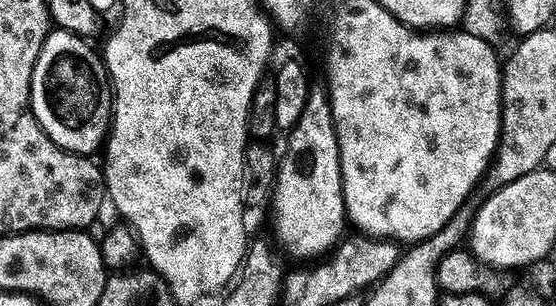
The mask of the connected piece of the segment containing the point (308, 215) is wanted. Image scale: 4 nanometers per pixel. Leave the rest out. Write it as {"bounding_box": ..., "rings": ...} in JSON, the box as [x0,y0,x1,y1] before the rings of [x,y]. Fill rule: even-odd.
{"bounding_box":[270,86,346,261],"rings":[[[327,86],[311,88],[305,112],[287,139],[288,152],[279,160],[276,187],[270,196],[275,242],[282,251],[284,246],[285,256],[288,254],[296,259],[320,261],[331,255],[346,235],[340,142]]]}

